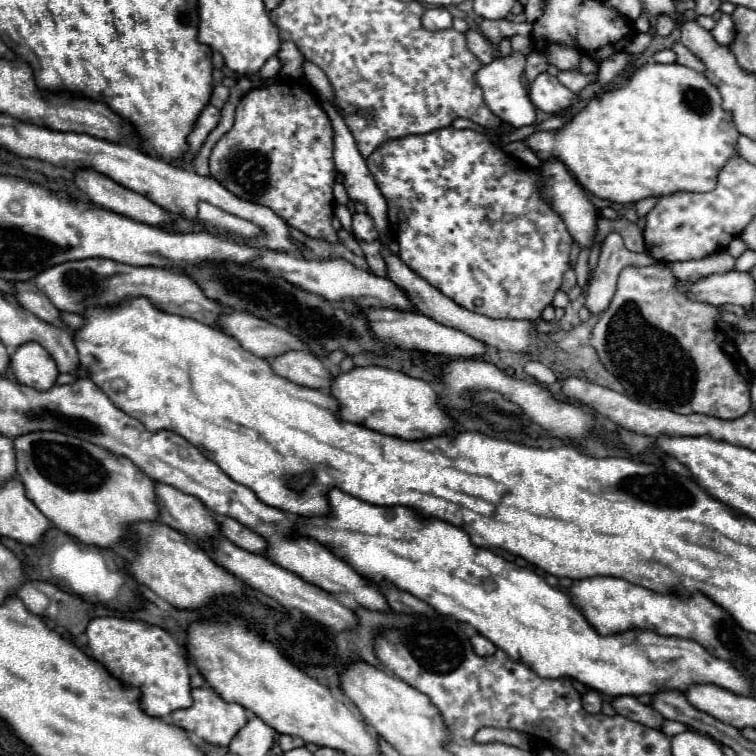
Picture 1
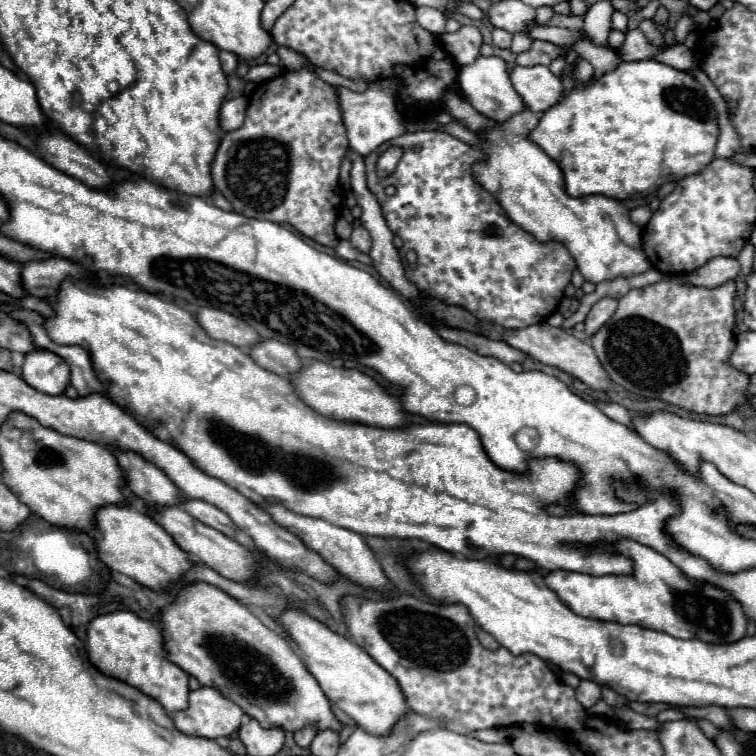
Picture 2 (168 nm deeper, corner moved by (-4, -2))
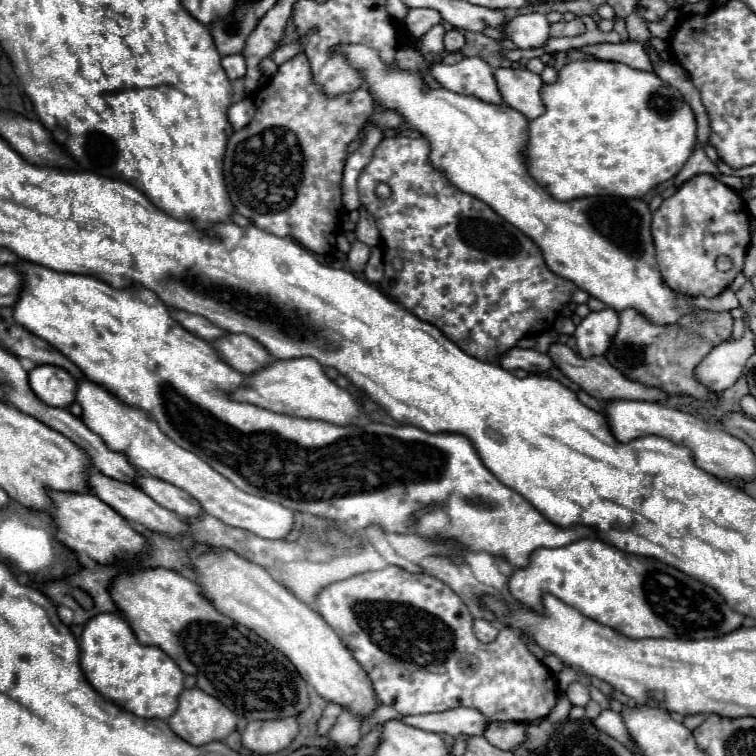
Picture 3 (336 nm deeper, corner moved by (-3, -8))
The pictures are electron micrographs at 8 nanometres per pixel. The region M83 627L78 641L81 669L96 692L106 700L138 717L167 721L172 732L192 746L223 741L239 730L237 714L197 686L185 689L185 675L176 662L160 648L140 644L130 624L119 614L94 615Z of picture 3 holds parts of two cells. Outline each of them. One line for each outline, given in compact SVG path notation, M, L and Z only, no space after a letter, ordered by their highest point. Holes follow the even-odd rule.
M102 613L88 620L79 643L80 665L96 692L106 700L142 718L167 721L178 709L178 697L185 690L184 672L156 646L144 646L125 618Z
M196 686L185 689L180 694L180 697L178 697L178 709L175 714L172 714L171 718L167 719L167 724L174 734L177 734L188 744L205 746L209 742L223 741L232 732L239 730L236 721L239 722L237 714L232 713L232 710L224 706L224 703L220 702L218 698L213 698Z

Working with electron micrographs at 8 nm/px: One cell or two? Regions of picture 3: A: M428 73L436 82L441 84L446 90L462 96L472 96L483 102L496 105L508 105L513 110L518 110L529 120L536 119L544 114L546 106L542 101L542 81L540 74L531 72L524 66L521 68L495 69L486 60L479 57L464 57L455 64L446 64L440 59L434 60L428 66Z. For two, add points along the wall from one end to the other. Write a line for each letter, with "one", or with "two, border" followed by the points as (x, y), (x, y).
A: two, border (495, 69), (493, 76), (505, 104)

